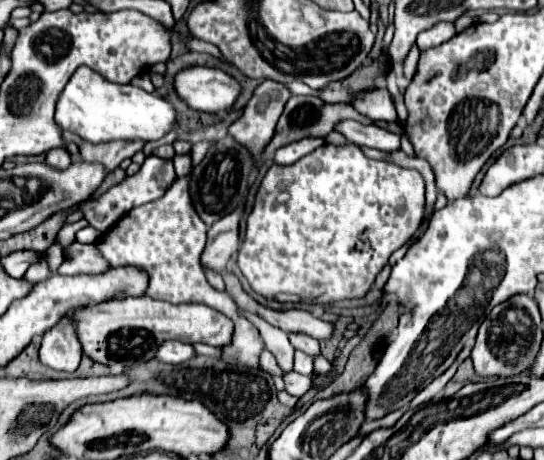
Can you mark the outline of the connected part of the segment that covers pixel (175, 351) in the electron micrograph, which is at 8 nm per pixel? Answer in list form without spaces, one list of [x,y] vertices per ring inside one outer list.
[[[166,341],[166,345],[162,345],[162,349],[158,349],[156,357],[160,361],[164,361],[164,363],[180,365],[180,363],[188,361],[190,357],[196,357],[196,351],[188,343],[182,343],[182,341]]]

